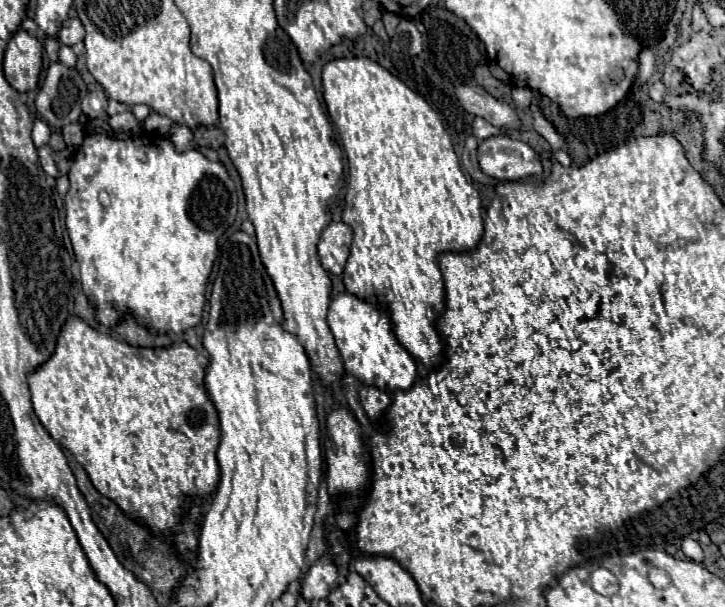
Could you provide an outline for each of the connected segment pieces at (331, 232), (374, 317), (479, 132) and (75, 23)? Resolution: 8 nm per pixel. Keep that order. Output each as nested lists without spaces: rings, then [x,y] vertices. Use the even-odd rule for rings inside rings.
[[[331,222],[319,240],[319,258],[321,266],[329,274],[343,274],[345,262],[349,258],[351,250],[351,240],[353,240],[353,230],[345,222]]]
[[[339,294],[329,304],[327,324],[335,336],[335,344],[345,364],[345,372],[355,376],[361,384],[383,388],[387,394],[397,390],[409,390],[417,376],[415,358],[397,342],[387,312],[381,312],[375,304],[363,302],[353,294]]]
[[[475,118],[475,122],[473,122],[473,136],[475,136],[479,142],[485,140],[485,138],[497,136],[497,134],[503,134],[503,130],[501,130],[501,128],[495,128],[493,124],[489,124],[489,122],[483,120],[483,118]]]
[[[69,18],[63,24],[63,30],[59,32],[59,42],[65,46],[73,46],[85,38],[85,28],[79,18]]]

